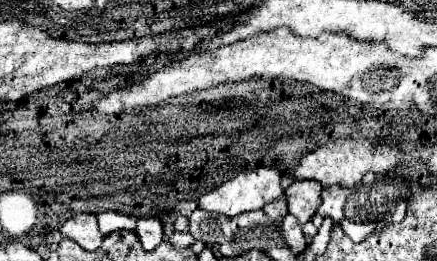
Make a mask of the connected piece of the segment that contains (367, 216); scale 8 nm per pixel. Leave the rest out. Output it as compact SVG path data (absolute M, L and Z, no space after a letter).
M388 171L384 175L364 175L356 187L344 189L324 189L322 191L322 205L318 213L322 217L330 217L342 231L356 243L364 241L370 233L380 231L388 223L400 223L406 217L406 205L412 189L408 179L402 173Z

